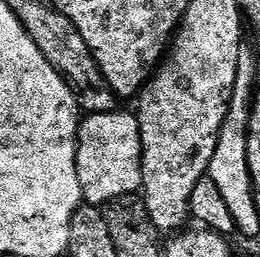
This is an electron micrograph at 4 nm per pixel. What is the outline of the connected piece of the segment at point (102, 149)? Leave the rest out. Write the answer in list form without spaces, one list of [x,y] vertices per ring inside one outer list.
[[[116,110],[84,115],[79,126],[77,178],[86,203],[106,206],[122,196],[136,195],[143,187],[143,147],[139,117],[134,111]]]

